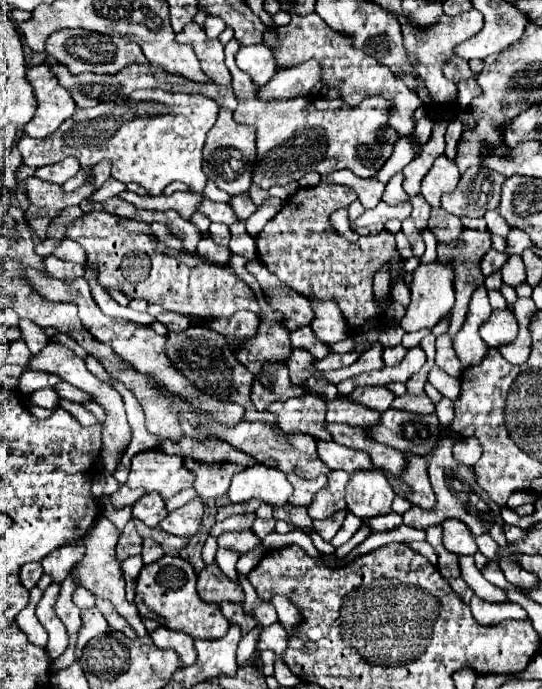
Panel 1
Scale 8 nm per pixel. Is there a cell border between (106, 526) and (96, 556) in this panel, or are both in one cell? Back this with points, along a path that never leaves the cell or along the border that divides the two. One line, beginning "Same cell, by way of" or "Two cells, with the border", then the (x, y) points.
Same cell, by way of (100, 541)

